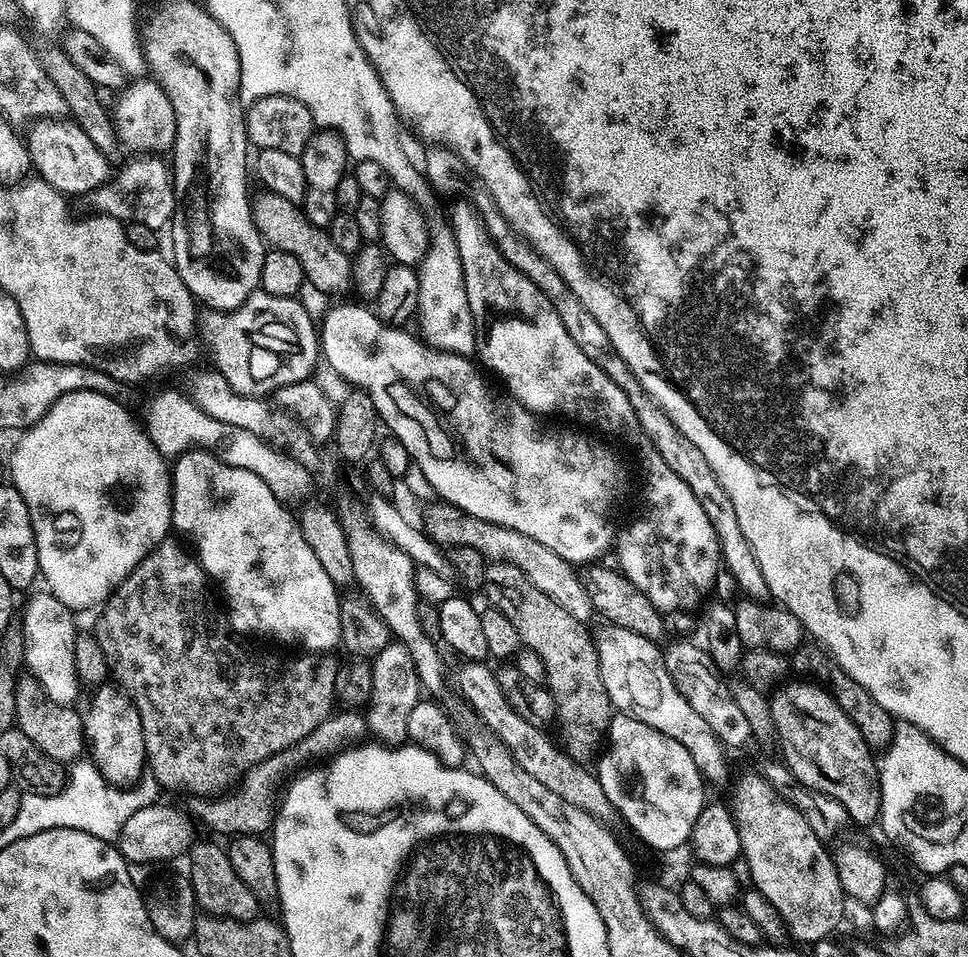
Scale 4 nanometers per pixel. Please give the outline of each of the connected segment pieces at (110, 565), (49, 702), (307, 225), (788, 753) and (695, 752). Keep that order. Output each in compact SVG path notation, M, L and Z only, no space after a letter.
M75 392L58 398L46 410L44 417L37 424L23 433L24 436L16 444L12 452L12 477L10 483L13 488L22 494L26 506L30 510L30 522L34 530L34 538L38 546L38 562L40 563L40 576L45 580L47 591L58 598L67 608L92 608L103 605L104 601L112 595L113 590L130 575L139 564L144 561L146 554L150 554L169 535L172 528L172 477L170 464L164 455L150 442L147 431L136 425L136 420L120 405L121 401L114 396L98 394L97 392Z
M31 674L21 675L16 681L16 723L15 727L22 730L22 734L26 734L26 738L30 738L30 742L34 742L34 746L38 746L38 750L42 750L44 754L50 754L50 758L54 758L59 764L68 766L73 762L81 759L82 753L86 748L84 738L84 717L71 704L63 704L56 702L54 698L50 698L44 689Z
M267 190L255 193L252 200L251 227L268 243L269 249L286 250L286 254L294 254L298 262L302 262L305 281L313 284L320 292L340 292L347 289L352 277L352 262L334 242L330 242L327 231L311 224L306 218L303 207L286 202L286 198L278 198L278 194Z
M815 682L804 683L808 684L789 683L784 686L789 688L781 687L776 690L781 692L773 691L770 696L778 742L784 746L783 763L787 764L797 785L842 802L853 825L875 825L882 806L877 757L866 746L862 734L858 734L858 726L842 714L827 688Z
M609 623L604 627L606 628L595 629L594 639L602 686L606 686L606 694L613 709L617 713L646 722L646 726L674 738L674 742L682 742L682 746L690 750L694 766L698 766L700 775L709 785L724 783L728 778L728 760L724 757L726 749L714 730L706 726L705 720L694 714L694 709L690 702L686 702L686 698L682 698L678 686L674 686L664 665L661 645L617 624Z

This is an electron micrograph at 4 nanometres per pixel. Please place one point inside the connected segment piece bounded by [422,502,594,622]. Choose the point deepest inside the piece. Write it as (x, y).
(445, 524)

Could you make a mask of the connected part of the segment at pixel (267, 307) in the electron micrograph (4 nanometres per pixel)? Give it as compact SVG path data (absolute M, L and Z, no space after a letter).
M252 290L249 291L246 302L242 302L242 306L233 312L204 310L199 313L198 340L204 343L204 348L212 359L211 367L220 372L222 378L226 378L226 382L230 382L230 386L238 394L264 398L275 393L277 388L297 384L299 380L309 379L313 375L321 355L318 328L315 323L312 325L307 310L300 302L296 298L278 298L263 290Z

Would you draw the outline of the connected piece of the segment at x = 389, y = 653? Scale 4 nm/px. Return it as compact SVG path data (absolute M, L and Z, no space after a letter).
M393 642L386 646L386 650L382 650L382 654L374 657L371 665L374 686L372 701L366 705L367 735L384 746L403 745L408 740L406 722L410 718L410 710L414 710L422 698L422 685L414 658L410 658L404 644Z

